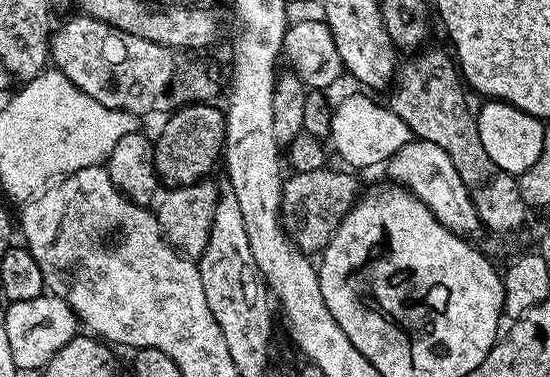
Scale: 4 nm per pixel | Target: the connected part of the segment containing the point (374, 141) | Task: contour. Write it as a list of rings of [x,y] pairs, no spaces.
[[[372,94],[349,95],[340,104],[333,108],[331,125],[329,126],[328,142],[333,143],[337,155],[342,159],[342,164],[358,163],[361,167],[377,167],[388,164],[392,155],[399,153],[403,145],[413,142],[415,136],[413,130],[407,125],[405,115],[396,115],[389,107],[376,103]]]

